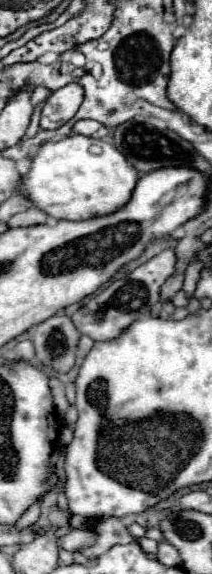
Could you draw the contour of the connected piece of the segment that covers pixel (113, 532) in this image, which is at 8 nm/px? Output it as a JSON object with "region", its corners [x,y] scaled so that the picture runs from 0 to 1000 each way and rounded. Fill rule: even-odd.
{"region":[[[467,902],[467,909],[448,913],[448,927],[467,930],[467,941],[392,958],[392,965],[410,965],[420,972],[486,969],[542,948],[627,944],[627,934],[599,927],[571,902]]]}

